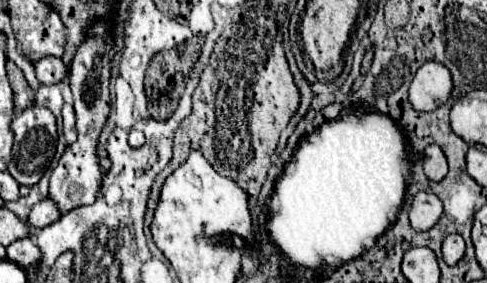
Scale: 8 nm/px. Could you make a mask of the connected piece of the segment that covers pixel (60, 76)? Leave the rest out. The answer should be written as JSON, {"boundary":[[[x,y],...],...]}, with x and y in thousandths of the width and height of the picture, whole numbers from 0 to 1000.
{"boundary":[[[86,205],[82,219],[70,226],[70,240],[74,240],[78,283],[94,304],[127,290],[140,261],[140,233],[123,205]]]}

